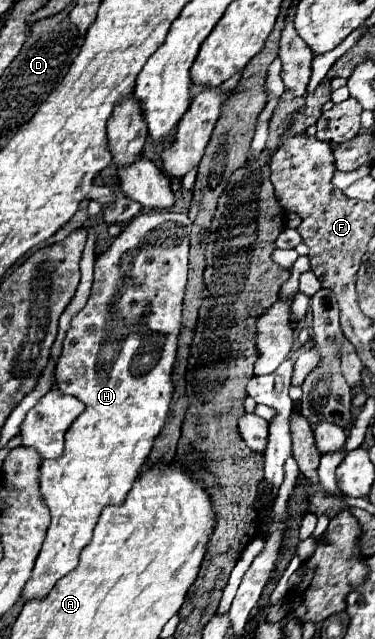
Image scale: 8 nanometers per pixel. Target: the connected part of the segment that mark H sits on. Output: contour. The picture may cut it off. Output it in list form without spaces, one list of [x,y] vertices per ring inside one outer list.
[[[161,210],[139,214],[95,262],[91,296],[85,308],[77,312],[69,324],[55,370],[57,388],[79,398],[85,404],[85,412],[69,426],[65,434],[63,456],[59,460],[41,462],[39,492],[51,512],[51,524],[43,548],[35,560],[31,578],[23,588],[23,602],[43,600],[53,590],[55,582],[77,566],[81,550],[93,538],[93,528],[99,520],[101,508],[125,502],[127,492],[131,490],[151,452],[155,436],[165,424],[173,394],[171,370],[177,352],[177,336],[181,330],[191,226],[193,224],[189,216],[179,212]]]

